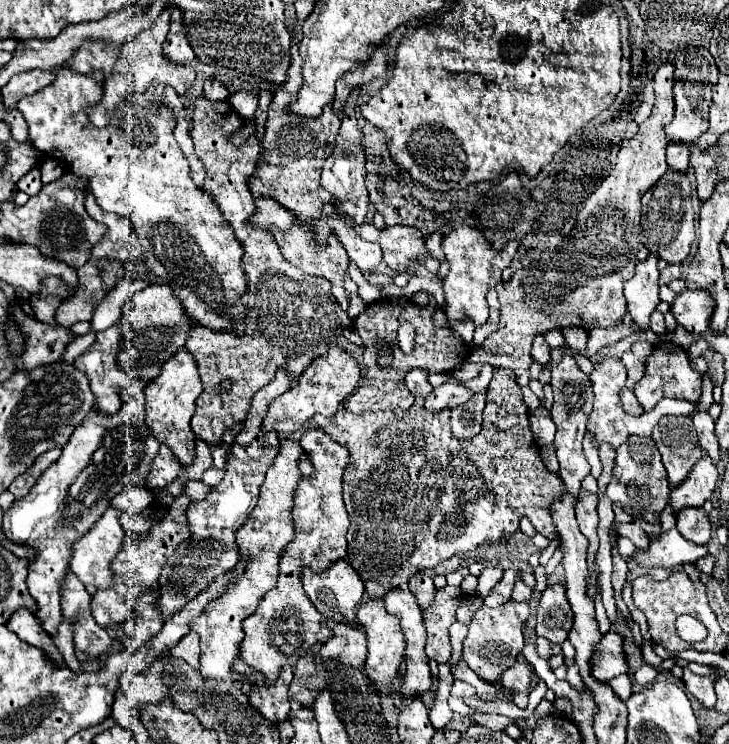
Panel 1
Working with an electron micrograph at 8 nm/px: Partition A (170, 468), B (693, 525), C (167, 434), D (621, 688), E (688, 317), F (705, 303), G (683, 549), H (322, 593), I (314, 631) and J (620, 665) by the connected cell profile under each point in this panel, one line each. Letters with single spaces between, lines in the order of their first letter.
A
B
C
D
E F
G
H
I
J

